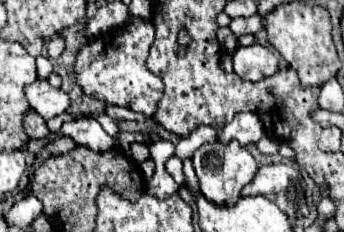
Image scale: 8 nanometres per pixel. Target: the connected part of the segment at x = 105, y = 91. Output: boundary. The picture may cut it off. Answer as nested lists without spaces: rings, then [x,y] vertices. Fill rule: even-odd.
[[[133,18],[125,28],[109,32],[103,38],[85,44],[75,62],[77,82],[83,88],[83,92],[99,100],[107,100],[113,106],[123,106],[151,118],[155,114],[153,108],[163,96],[163,80],[159,76],[153,76],[145,66],[153,40],[153,24],[143,22],[141,18]]]

